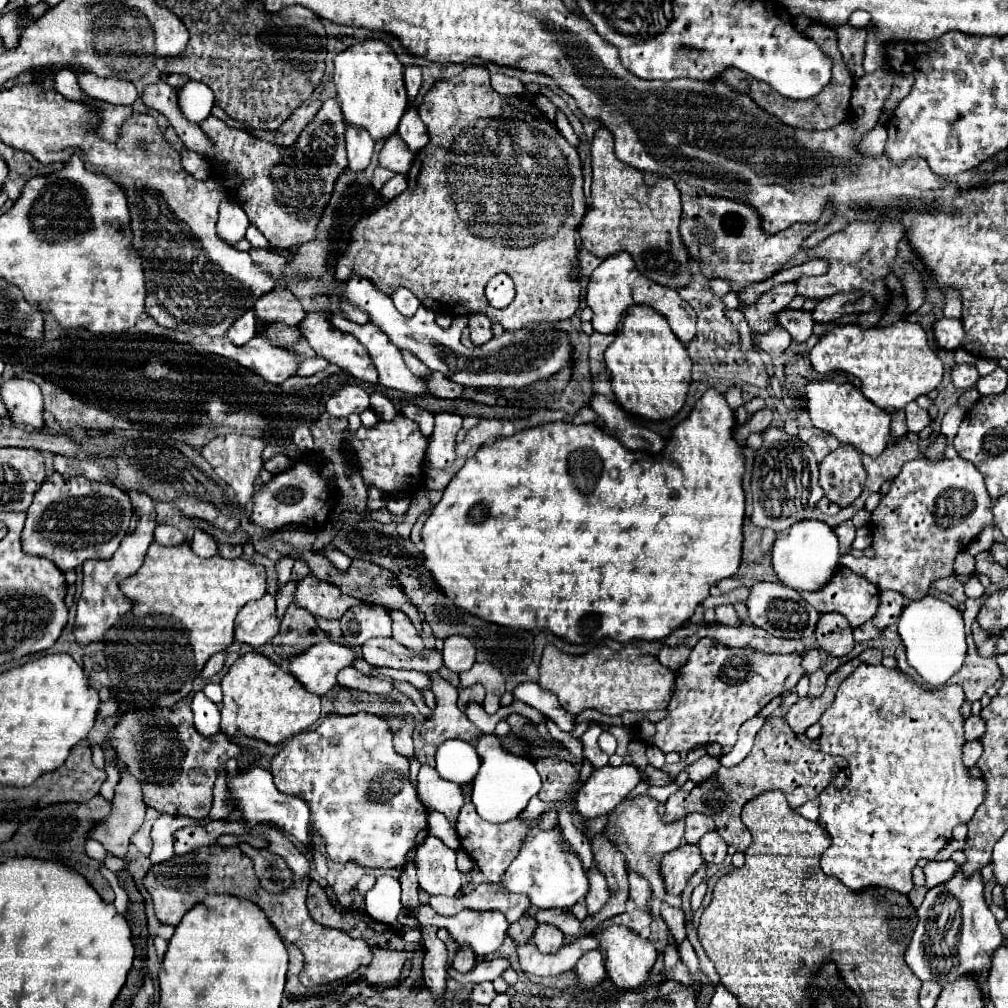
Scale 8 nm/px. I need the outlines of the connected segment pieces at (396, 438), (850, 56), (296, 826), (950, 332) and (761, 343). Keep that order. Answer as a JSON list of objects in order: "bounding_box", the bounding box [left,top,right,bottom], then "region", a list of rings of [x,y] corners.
[{"bounding_box":[343,414,427,498],"region":[[[397,414],[391,422],[379,420],[375,426],[359,426],[359,430],[351,432],[343,430],[343,442],[351,448],[355,462],[351,464],[351,472],[361,474],[365,486],[379,488],[385,496],[405,494],[413,498],[417,490],[423,486],[423,460],[427,450],[427,438],[419,432],[417,422],[409,420],[403,414]]]},{"bounding_box":[837,26,867,78],"region":[[[843,26],[837,32],[839,38],[839,50],[847,62],[847,68],[851,70],[851,74],[855,78],[861,78],[863,72],[863,48],[865,48],[865,40],[867,40],[867,30],[865,28],[853,28],[853,26]]]},{"bounding_box":[227,765,315,848],"region":[[[253,765],[249,770],[239,769],[239,774],[227,782],[237,808],[241,808],[243,812],[243,820],[247,824],[255,824],[255,822],[267,822],[273,824],[277,828],[283,828],[285,832],[289,832],[291,836],[295,836],[299,842],[303,842],[309,848],[315,848],[313,844],[313,830],[311,830],[311,810],[309,804],[303,798],[295,798],[291,794],[281,794],[277,790],[273,776],[270,771],[259,768],[259,765]]]},{"bounding_box":[935,318,965,350],"region":[[[941,318],[937,324],[935,324],[935,338],[937,338],[937,344],[945,350],[957,350],[961,348],[961,342],[965,338],[965,328],[963,328],[963,322],[959,318]]]},{"bounding_box":[753,326,791,354],"region":[[[773,326],[769,332],[753,332],[753,344],[761,350],[765,350],[767,354],[781,354],[789,344],[791,344],[791,336],[787,332],[787,328],[783,326]]]}]

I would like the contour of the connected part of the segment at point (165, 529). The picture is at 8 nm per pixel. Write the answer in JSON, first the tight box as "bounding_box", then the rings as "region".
{"bounding_box":[155,522,185,546],"region":[[[161,522],[157,524],[155,528],[155,540],[163,546],[171,546],[171,544],[181,544],[185,542],[185,536],[173,526],[173,524],[167,524],[167,522]]]}

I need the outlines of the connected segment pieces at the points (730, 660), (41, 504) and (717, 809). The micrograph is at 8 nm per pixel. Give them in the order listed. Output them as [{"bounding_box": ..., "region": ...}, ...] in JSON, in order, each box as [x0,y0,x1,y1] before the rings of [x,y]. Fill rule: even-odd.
[{"bounding_box":[637,638,805,754],"region":[[[701,638],[697,646],[691,650],[687,664],[675,672],[675,694],[669,702],[667,716],[659,722],[643,718],[637,724],[637,736],[643,744],[657,746],[665,754],[693,750],[695,746],[705,746],[711,742],[717,742],[721,746],[735,746],[739,726],[751,716],[755,716],[775,696],[793,692],[803,674],[805,670],[801,668],[799,654],[765,654],[749,648],[727,648],[711,638]]]},{"bounding_box":[21,472,131,572],"region":[[[55,472],[55,480],[47,478],[41,484],[27,510],[27,522],[21,534],[23,550],[51,560],[63,572],[75,570],[89,558],[107,560],[127,534],[131,516],[131,500],[115,484],[91,482],[83,476],[65,478]]]},{"bounding_box":[663,718,841,852],"region":[[[767,718],[765,726],[755,736],[753,750],[741,764],[733,768],[721,766],[711,778],[699,782],[691,792],[677,790],[675,794],[671,794],[671,798],[665,802],[663,818],[667,818],[667,822],[673,822],[675,818],[683,818],[689,812],[709,814],[715,820],[721,838],[729,846],[735,846],[739,852],[745,852],[751,844],[751,834],[747,826],[741,824],[741,808],[747,800],[755,798],[755,794],[761,794],[763,790],[775,788],[787,796],[791,808],[797,808],[817,798],[821,790],[831,784],[833,774],[839,768],[841,760],[837,756],[823,754],[821,750],[811,750],[797,738],[793,730],[789,730],[785,718]]]}]

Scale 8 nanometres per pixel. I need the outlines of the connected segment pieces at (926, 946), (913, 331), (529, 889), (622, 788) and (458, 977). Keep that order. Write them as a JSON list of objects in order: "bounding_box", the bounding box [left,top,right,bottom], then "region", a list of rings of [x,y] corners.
[{"bounding_box":[905,866,1003,980],"region":[[[959,866],[951,880],[927,890],[925,900],[917,910],[919,924],[905,952],[905,962],[915,976],[921,980],[935,980],[935,976],[953,980],[959,974],[969,972],[981,976],[989,970],[989,958],[1003,942],[1003,934],[983,898],[983,886],[981,872],[965,876]]]},{"bounding_box":[809,322,943,410],"region":[[[895,322],[891,326],[861,328],[857,324],[835,326],[809,352],[811,364],[819,374],[843,370],[861,380],[861,392],[883,410],[903,410],[921,394],[933,392],[943,378],[943,364],[929,348],[921,324]]]},{"bounding_box":[501,824,589,910],"region":[[[537,824],[529,828],[527,838],[523,840],[519,856],[501,876],[501,884],[515,894],[527,894],[535,908],[565,908],[569,910],[589,892],[589,880],[583,872],[579,856],[563,840],[561,828],[553,826],[551,830],[539,830]]]},{"bounding_box":[577,764,641,818],"region":[[[635,764],[595,768],[577,796],[577,812],[585,818],[597,818],[615,810],[627,794],[641,782],[641,772]]]},{"bounding_box":[447,958,509,984],"region":[[[481,958],[473,970],[469,970],[467,974],[461,974],[447,965],[447,976],[459,983],[471,983],[471,984],[483,984],[483,982],[493,982],[495,978],[501,976],[501,972],[509,966],[507,958],[493,958],[493,960],[487,960],[487,958]]]}]

